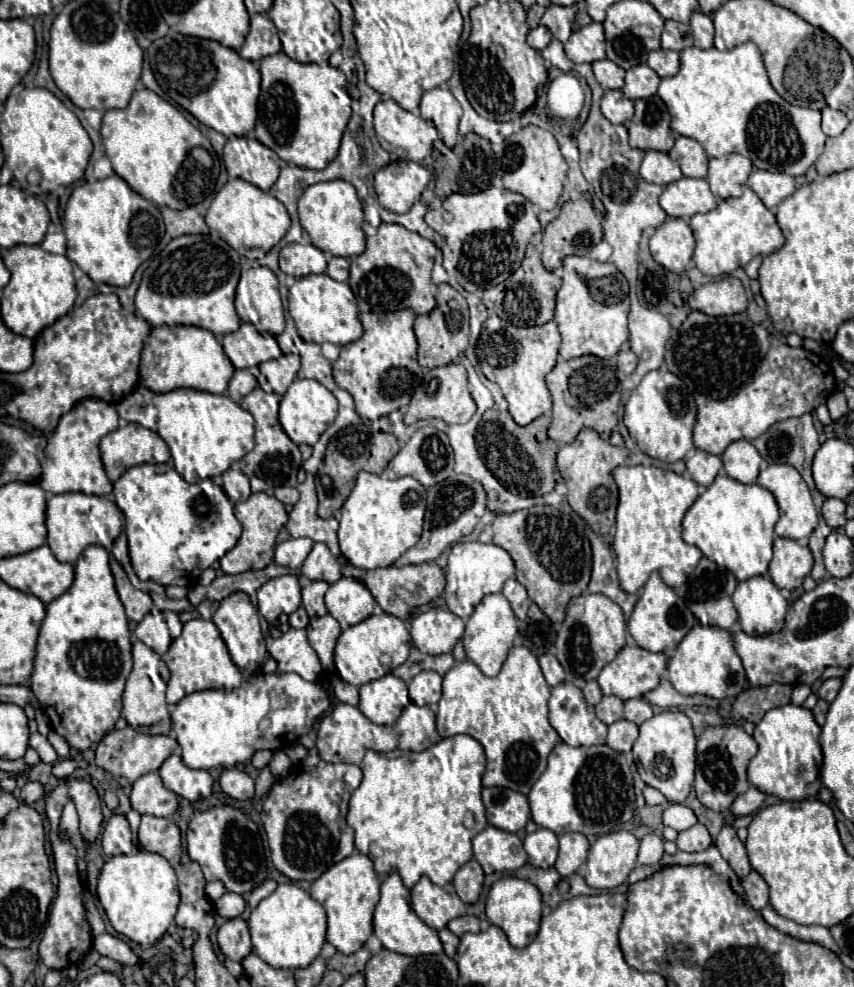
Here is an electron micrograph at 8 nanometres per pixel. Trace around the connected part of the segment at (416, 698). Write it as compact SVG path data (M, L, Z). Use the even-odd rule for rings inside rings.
M421 671L409 683L409 697L415 705L435 707L441 699L441 675L435 671Z

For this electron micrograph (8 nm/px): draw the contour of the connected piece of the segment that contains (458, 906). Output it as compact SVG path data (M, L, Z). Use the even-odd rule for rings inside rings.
M421 877L411 889L411 907L433 929L441 931L455 917L465 915L465 903L457 897L453 883L443 887Z

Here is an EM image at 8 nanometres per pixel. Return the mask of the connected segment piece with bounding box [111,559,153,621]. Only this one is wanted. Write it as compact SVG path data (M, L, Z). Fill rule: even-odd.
M111 559L111 573L113 573L113 577L115 577L115 587L117 587L119 599L121 599L123 607L125 607L127 617L129 617L131 621L141 621L141 619L151 611L151 607L153 607L151 597L149 597L147 593L143 593L143 591L137 591L137 589L129 583L125 571L121 569L121 565L119 565L115 559Z

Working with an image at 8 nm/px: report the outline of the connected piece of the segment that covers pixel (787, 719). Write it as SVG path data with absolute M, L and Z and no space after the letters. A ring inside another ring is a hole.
M783 705L783 707L775 707L771 711L765 713L765 717L755 725L755 733L753 739L759 745L759 753L753 757L753 761L749 763L749 783L757 789L761 789L763 793L769 795L777 795L781 799L787 801L801 801L807 799L811 795L815 795L821 789L819 779L819 771L821 771L821 747L819 747L819 733L821 727L815 723L813 713L807 707L799 707L799 705Z

